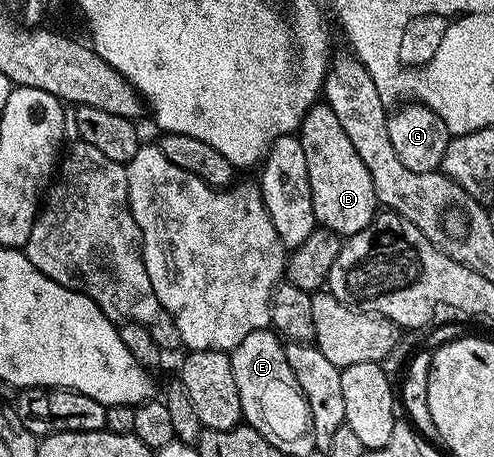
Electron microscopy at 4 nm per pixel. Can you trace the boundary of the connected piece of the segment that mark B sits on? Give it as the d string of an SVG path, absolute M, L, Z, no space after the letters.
M320 103L320 105L313 106L304 115L303 122L300 125L298 122L297 136L305 151L305 167L309 167L309 187L311 188L316 222L322 228L338 233L343 239L352 237L357 231L369 227L369 223L377 212L373 178L370 177L369 170L365 168L361 155L357 155L357 150L353 148L353 142L349 140L349 135L345 135L345 127L341 127L341 123L337 123L337 115L333 115L330 105Z

